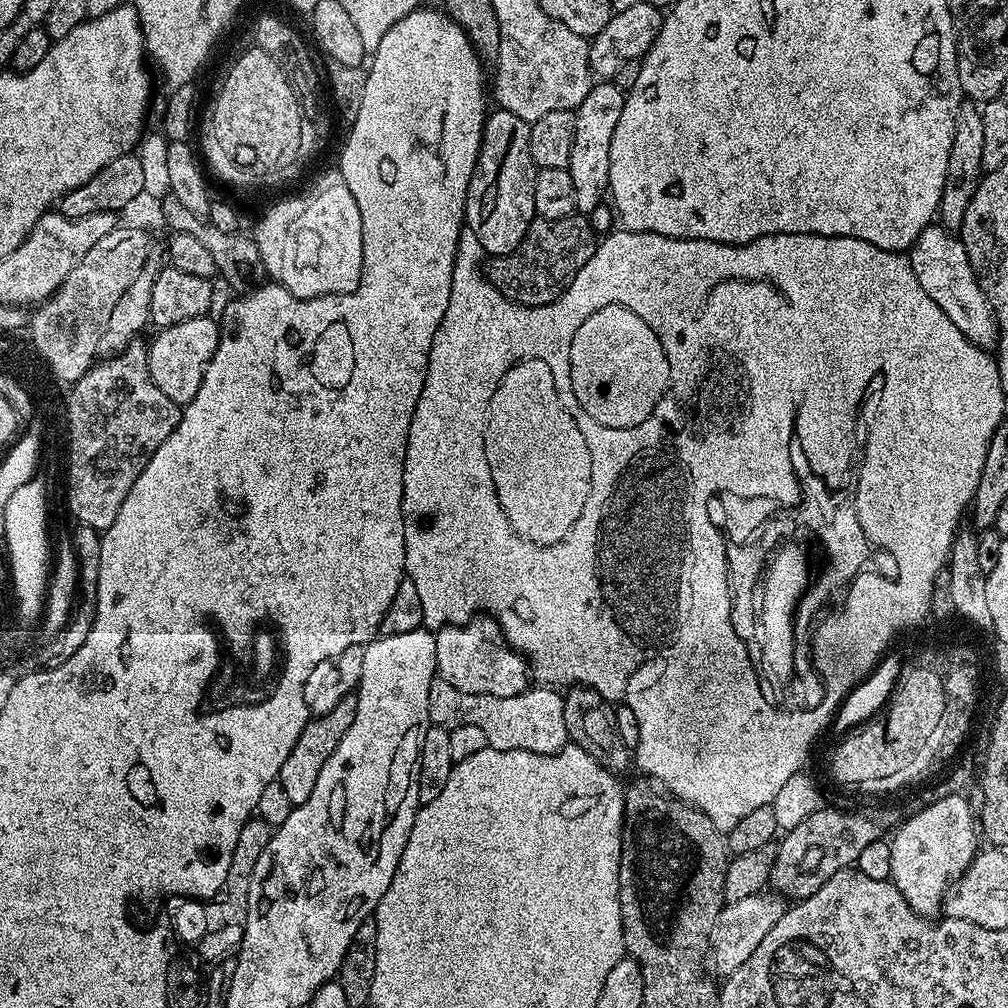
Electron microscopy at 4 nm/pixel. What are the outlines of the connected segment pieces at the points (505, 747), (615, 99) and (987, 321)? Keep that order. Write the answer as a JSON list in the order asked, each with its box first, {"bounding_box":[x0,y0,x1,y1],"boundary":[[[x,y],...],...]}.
[{"bounding_box":[428,678,569,754],"boundary":[[[439,678],[428,686],[428,719],[438,728],[458,726],[478,726],[486,734],[488,748],[494,752],[533,752],[534,754],[554,754],[569,743],[566,718],[564,717],[564,697],[556,693],[552,686],[532,686],[522,694],[510,698],[494,698],[490,694],[466,694],[450,682]]]},{"bounding_box":[567,82,625,214],"boundary":[[[596,82],[593,83],[590,94],[586,94],[586,98],[582,98],[580,105],[574,109],[574,150],[570,150],[567,170],[574,182],[577,213],[592,214],[603,200],[605,203],[609,195],[610,138],[614,138],[614,129],[617,128],[618,118],[622,115],[625,95],[625,89],[617,86],[615,82]]]},{"bounding_box":[910,222,997,349],"boundary":[[[933,222],[918,234],[911,246],[910,259],[912,269],[926,294],[938,302],[942,314],[962,330],[962,334],[979,348],[991,349],[997,338],[996,319],[992,317],[992,307],[978,286],[978,278],[974,278],[974,270],[970,266],[970,258],[966,258],[964,244],[959,235]]]}]

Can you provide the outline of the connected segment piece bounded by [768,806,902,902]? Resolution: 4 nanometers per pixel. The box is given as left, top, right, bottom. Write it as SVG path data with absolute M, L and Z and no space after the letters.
M822 806L814 814L810 814L806 822L783 833L782 839L776 844L774 866L768 879L771 891L792 902L806 899L814 894L814 890L818 890L818 886L830 882L830 878L834 878L838 870L853 867L863 848L870 846L870 842L885 839L901 820L902 815L896 808L843 812L840 808Z

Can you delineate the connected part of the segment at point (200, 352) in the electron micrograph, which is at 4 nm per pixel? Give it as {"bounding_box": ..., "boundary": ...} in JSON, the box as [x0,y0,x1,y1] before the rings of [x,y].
{"bounding_box":[148,315,220,405],"boundary":[[[211,315],[190,318],[190,322],[178,322],[178,326],[161,328],[148,344],[148,365],[154,386],[178,405],[189,404],[202,386],[206,366],[214,358],[214,350],[220,345],[220,326]]]}

